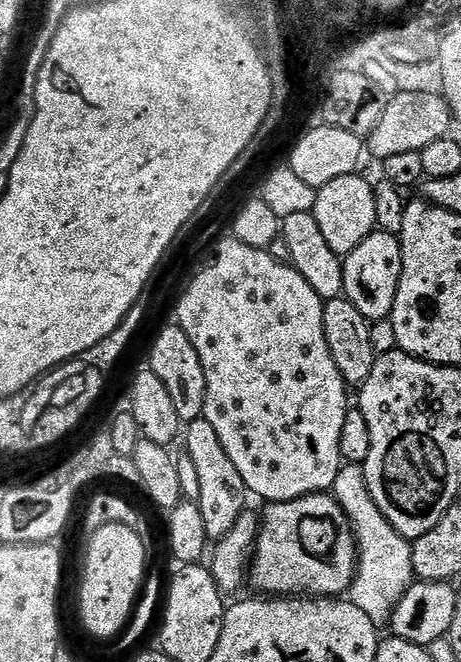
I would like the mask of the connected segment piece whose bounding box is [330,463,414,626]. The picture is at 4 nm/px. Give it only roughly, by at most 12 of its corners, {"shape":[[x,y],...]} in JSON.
{"shape":[[361,465],[330,492],[356,536],[351,602],[387,625],[414,582],[411,543],[370,498]]}

